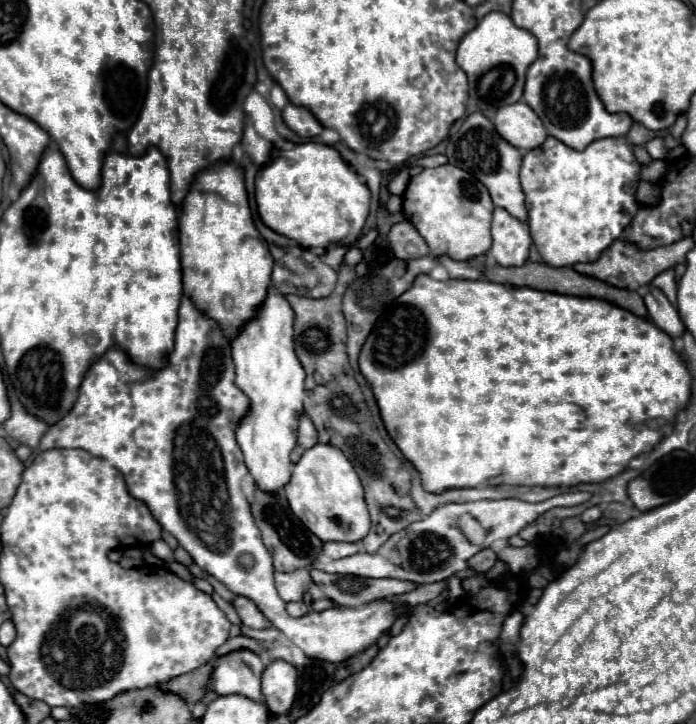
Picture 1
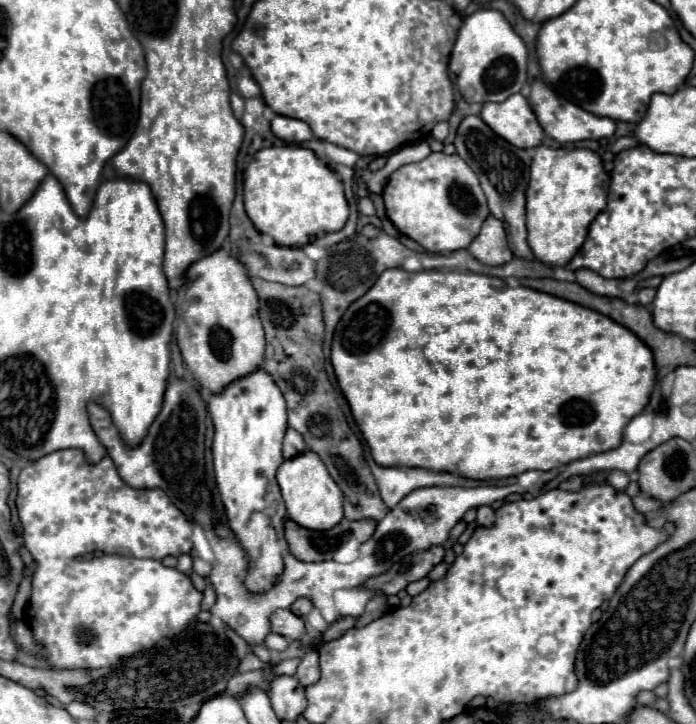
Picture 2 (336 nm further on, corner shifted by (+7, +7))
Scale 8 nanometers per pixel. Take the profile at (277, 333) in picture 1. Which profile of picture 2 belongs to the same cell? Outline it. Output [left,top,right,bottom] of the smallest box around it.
[208,370,288,594]

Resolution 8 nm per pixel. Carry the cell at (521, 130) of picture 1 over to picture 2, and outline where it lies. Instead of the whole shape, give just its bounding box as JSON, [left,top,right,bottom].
[480,94,542,148]

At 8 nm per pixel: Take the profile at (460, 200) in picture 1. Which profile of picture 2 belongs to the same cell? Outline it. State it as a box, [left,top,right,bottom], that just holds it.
[384,152,490,252]

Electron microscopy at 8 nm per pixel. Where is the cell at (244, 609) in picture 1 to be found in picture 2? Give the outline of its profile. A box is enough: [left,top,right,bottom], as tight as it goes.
[272,610,304,640]

